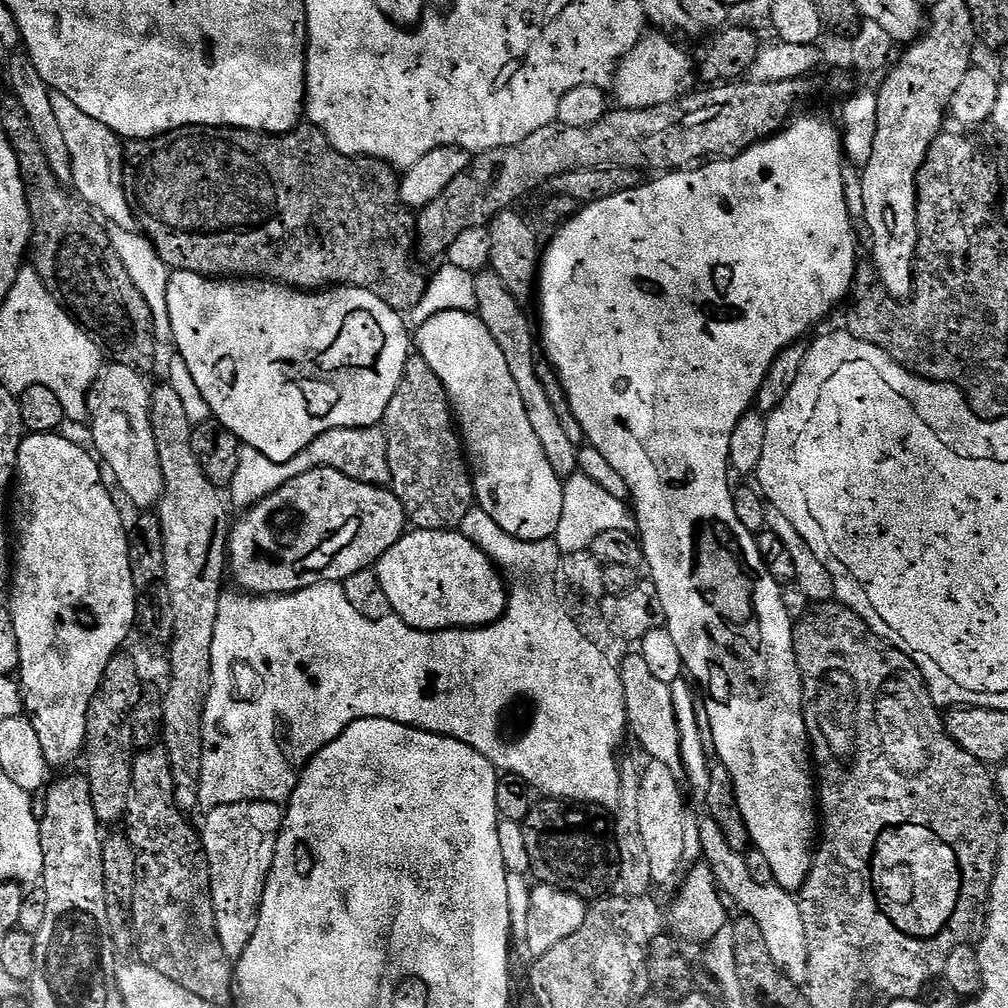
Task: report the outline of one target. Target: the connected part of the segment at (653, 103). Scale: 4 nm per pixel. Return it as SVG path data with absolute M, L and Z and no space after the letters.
M652 30L647 34L640 37L640 40L634 46L634 50L630 50L624 55L624 59L620 61L620 65L616 68L616 74L614 77L614 93L616 92L616 100L615 103L619 105L621 108L657 108L660 104L671 104L673 100L677 99L685 91L684 83L687 82L691 76L694 76L694 60L692 64L692 60L688 57L688 52L684 48L679 48L678 45L675 44L674 41L671 40L671 35L665 34L660 30Z

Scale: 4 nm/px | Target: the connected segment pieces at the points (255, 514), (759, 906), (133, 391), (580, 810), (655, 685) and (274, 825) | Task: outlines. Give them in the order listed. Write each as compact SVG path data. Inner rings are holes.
M315 466L262 497L241 516L244 517L237 524L235 521L228 533L230 576L236 579L237 589L257 596L278 596L319 584L343 582L350 574L376 565L406 531L402 502L387 487L363 484L338 470Z
M707 818L701 819L699 823L702 860L714 874L721 893L730 894L737 902L739 911L758 922L766 938L766 947L770 950L770 958L774 958L776 965L793 982L803 985L808 979L808 947L799 899L785 888L779 888L775 882L754 882L754 878L750 878L750 870L746 870L744 856L733 850L730 842L726 842L726 837L722 835L722 830L718 830L716 823Z
M109 363L103 369L102 375L88 393L88 403L91 405L91 447L103 467L112 468L112 476L117 484L115 487L120 487L125 498L134 507L140 508L136 510L152 510L159 505L160 495L164 492L164 475L158 462L158 442L154 442L150 418L150 384L140 376L143 375L137 369L121 364Z
M540 798L533 803L530 814L523 820L526 834L526 851L530 854L531 875L542 884L560 888L563 892L575 892L581 898L599 897L609 891L608 883L613 883L618 872L616 845L610 824L603 820L601 809L585 806L579 802Z
M632 654L624 661L619 661L620 677L622 678L622 694L626 698L626 714L628 715L627 731L640 743L648 760L657 760L668 766L676 777L685 775L682 754L679 744L679 724L676 712L678 700L673 689L666 682L654 678L648 669L646 658Z
M238 802L217 808L207 809L202 824L202 839L206 858L210 862L210 882L212 883L212 901L214 902L214 918L218 938L230 958L239 958L244 948L250 946L250 938L254 938L254 930L258 926L262 894L266 890L268 875L274 862L274 850L280 837L280 828L284 824L285 809L279 804L262 802Z

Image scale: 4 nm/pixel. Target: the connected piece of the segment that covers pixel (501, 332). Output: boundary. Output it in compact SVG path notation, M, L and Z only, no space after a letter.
M485 270L475 273L475 277L475 315L479 316L486 330L494 334L494 342L498 342L498 347L506 357L506 366L510 366L510 375L518 385L518 394L522 394L522 406L526 406L530 426L538 442L542 442L542 450L546 450L546 459L550 461L550 466L554 466L554 474L558 474L561 478L570 477L578 470L578 444L570 438L570 434L565 433L565 428L561 427L557 415L554 414L553 403L550 402L545 387L539 381L536 369L538 340L534 335L533 321L532 324L528 321L528 316L524 313L525 305L516 300L514 294L510 294L510 290L506 290L506 285L503 284L502 278L498 278L496 272Z

